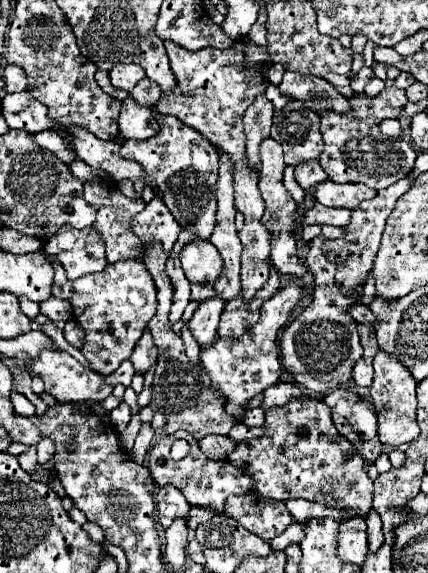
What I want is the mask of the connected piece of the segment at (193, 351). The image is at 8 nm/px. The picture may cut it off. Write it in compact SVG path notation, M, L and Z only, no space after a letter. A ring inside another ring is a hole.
M183 325L181 337L183 337L183 341L185 341L185 353L187 353L189 361L191 361L193 365L199 365L199 353L201 353L201 347L197 347L197 341L191 337L187 325Z

